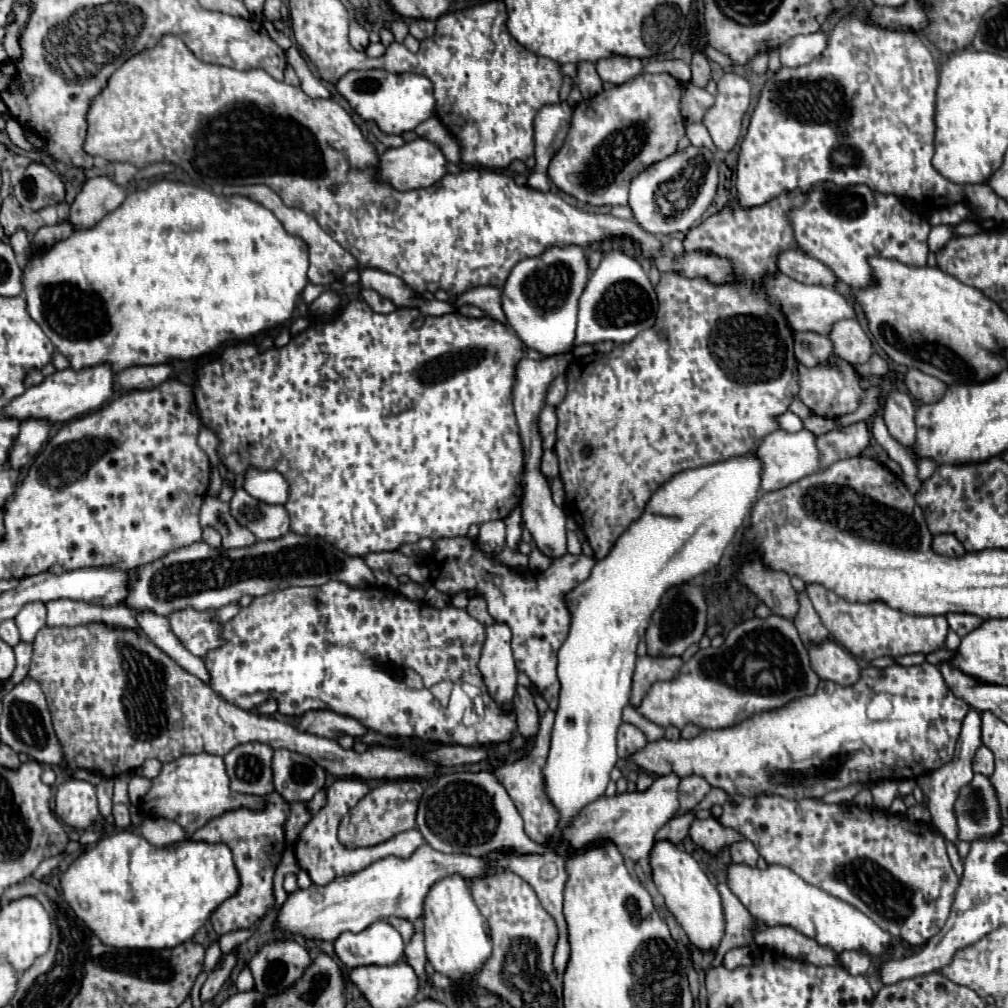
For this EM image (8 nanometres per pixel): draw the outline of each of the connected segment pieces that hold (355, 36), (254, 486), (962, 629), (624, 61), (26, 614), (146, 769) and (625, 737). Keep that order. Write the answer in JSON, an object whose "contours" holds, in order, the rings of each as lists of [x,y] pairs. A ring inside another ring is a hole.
{"contours":[[[[353,19],[353,21],[349,23],[349,41],[351,41],[351,45],[353,45],[355,49],[359,49],[359,51],[363,51],[365,45],[369,43],[369,33],[365,31],[365,27],[363,27],[357,19]]],[[[247,469],[243,479],[245,479],[243,481],[245,491],[259,501],[283,505],[289,497],[289,485],[287,485],[285,477],[275,469],[267,469],[267,471]]],[[[949,613],[947,623],[959,637],[965,637],[973,629],[977,629],[983,623],[983,619],[977,615],[969,615],[969,613]]],[[[615,55],[615,57],[607,57],[607,59],[599,59],[595,63],[595,69],[603,81],[621,85],[621,83],[627,83],[629,79],[633,79],[635,75],[639,75],[643,69],[643,63],[641,63],[641,59],[629,59],[629,57]]],[[[43,601],[27,603],[15,617],[15,623],[21,633],[21,641],[31,643],[35,639],[35,635],[39,633],[39,629],[45,627],[45,617],[47,617],[47,609],[45,609]]],[[[147,759],[147,761],[141,765],[141,769],[137,769],[137,771],[139,771],[139,775],[143,775],[143,777],[147,777],[147,779],[153,779],[153,777],[159,775],[161,763],[159,763],[157,759]]],[[[621,723],[619,735],[617,735],[619,757],[627,759],[627,757],[631,757],[631,753],[637,753],[639,749],[643,749],[643,745],[647,745],[645,735],[637,727],[633,727],[629,723]]]]}

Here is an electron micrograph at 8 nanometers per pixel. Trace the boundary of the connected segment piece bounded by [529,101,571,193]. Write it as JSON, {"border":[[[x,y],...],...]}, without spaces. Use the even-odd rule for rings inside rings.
{"border":[[[563,101],[557,105],[545,105],[535,117],[535,159],[537,167],[529,175],[529,187],[537,191],[549,191],[547,165],[551,157],[559,151],[571,125],[571,107]]]}

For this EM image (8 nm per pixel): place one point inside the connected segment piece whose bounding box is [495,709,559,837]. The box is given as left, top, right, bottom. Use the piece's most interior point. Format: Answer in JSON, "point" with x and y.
{"point":[524,782]}

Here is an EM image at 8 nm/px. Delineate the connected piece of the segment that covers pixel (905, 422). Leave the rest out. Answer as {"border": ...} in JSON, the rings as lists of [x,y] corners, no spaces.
{"border":[[[883,377],[883,389],[887,393],[885,407],[883,407],[883,419],[893,439],[897,439],[907,451],[915,445],[915,405],[909,395],[899,393],[895,387],[891,387],[889,379]]]}

